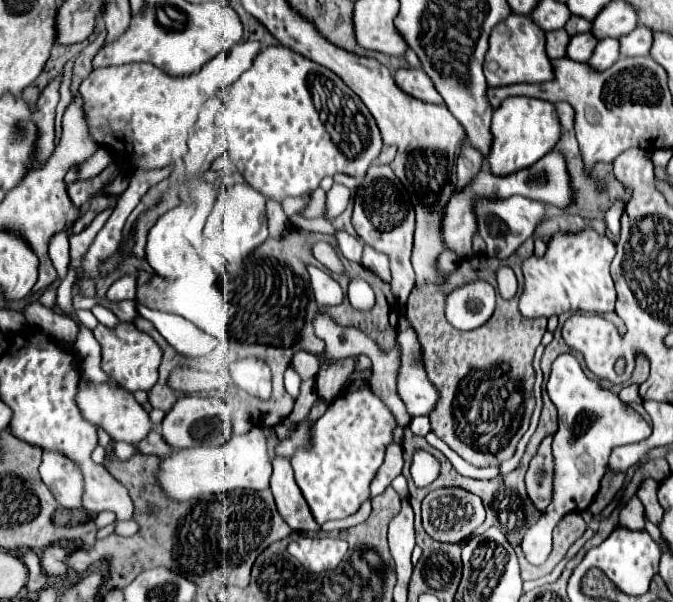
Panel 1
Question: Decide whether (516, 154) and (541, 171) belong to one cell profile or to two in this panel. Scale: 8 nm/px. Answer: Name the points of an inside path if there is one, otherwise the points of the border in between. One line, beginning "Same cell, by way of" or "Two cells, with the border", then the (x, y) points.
Two cells, with the border (485, 165), (489, 171), (493, 172), (493, 175), (512, 175), (520, 170), (524, 170), (524, 168), (531, 168), (538, 160), (541, 160), (554, 150)

